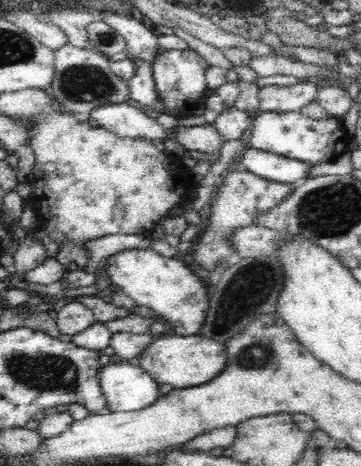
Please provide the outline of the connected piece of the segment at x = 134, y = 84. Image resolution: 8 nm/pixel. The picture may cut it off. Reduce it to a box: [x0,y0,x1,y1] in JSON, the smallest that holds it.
[128,54,174,115]

